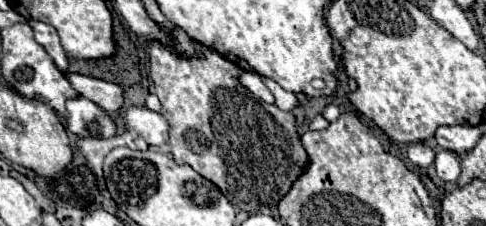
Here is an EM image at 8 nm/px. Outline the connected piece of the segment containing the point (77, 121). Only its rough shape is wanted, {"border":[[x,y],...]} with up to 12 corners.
{"border":[[79,96],[67,102],[65,128],[79,138],[111,138],[115,122]]}

